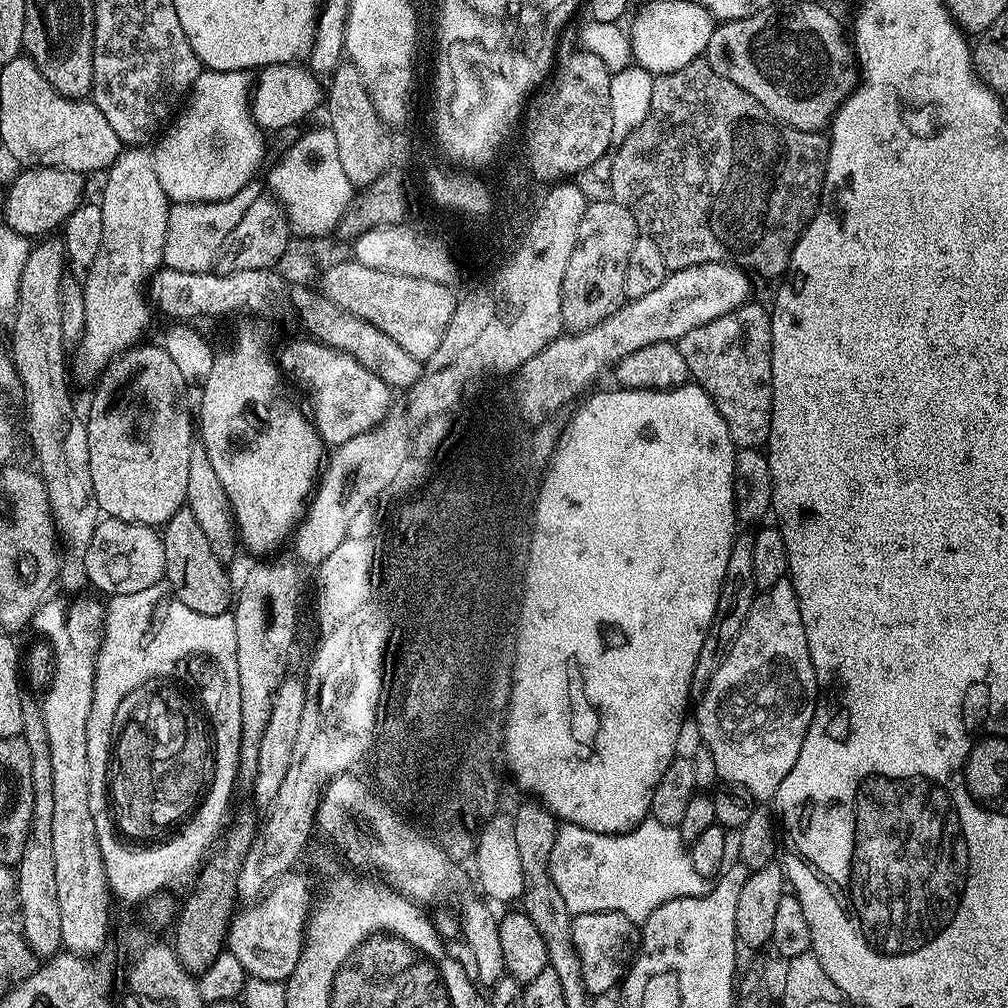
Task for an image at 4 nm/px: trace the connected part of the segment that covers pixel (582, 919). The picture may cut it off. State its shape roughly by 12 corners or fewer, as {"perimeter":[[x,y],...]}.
{"perimeter":[[578,912],[572,941],[584,990],[608,994],[638,951],[621,912]]}

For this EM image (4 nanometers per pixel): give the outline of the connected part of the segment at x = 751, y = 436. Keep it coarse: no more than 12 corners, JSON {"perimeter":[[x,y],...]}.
{"perimeter":[[755,302],[679,340],[737,449],[767,445],[772,318]]}

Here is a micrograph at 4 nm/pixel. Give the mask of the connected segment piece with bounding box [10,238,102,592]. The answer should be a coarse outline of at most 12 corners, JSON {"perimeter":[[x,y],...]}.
{"perimeter":[[62,248],[22,268],[10,355],[56,527],[59,587],[89,587],[100,525],[88,429],[68,401]]}

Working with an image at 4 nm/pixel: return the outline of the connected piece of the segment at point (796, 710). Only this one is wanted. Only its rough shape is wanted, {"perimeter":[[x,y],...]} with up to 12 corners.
{"perimeter":[[791,579],[704,691],[717,777],[771,801],[816,713]]}

